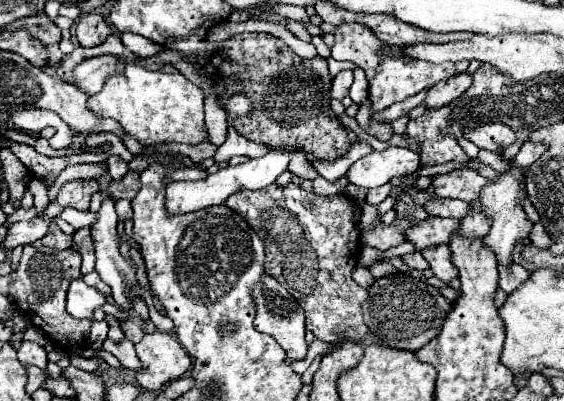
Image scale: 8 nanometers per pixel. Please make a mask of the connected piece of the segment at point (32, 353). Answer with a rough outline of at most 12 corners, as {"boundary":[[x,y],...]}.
{"boundary":[[24,341],[18,361],[46,369],[46,349]]}

